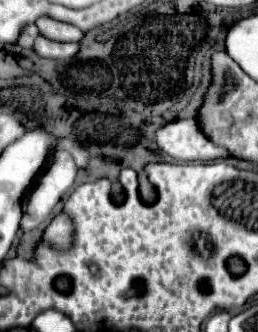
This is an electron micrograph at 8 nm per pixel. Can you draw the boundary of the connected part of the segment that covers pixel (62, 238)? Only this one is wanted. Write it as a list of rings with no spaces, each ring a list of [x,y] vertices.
[[[64,210],[56,214],[44,230],[44,240],[50,248],[56,248],[56,250],[70,248],[74,240],[74,222],[70,220],[70,214],[66,214]]]

